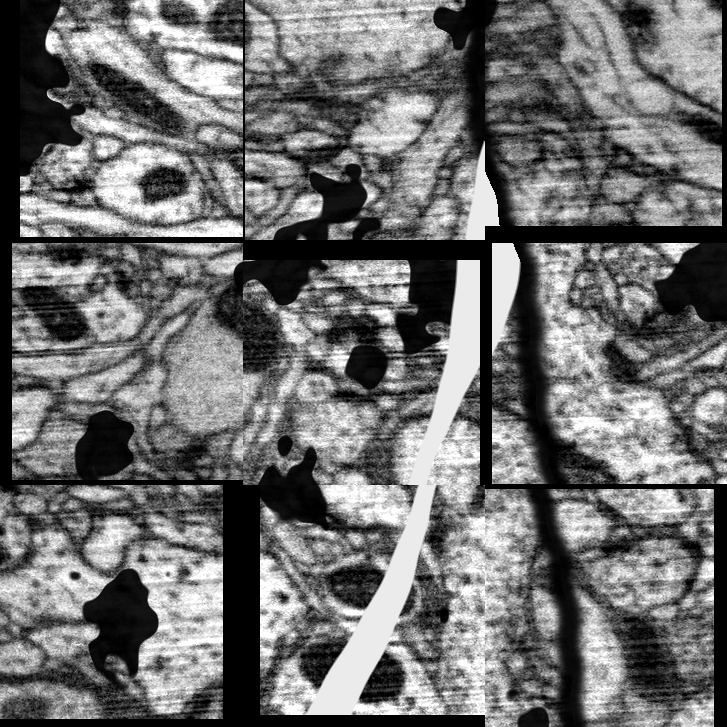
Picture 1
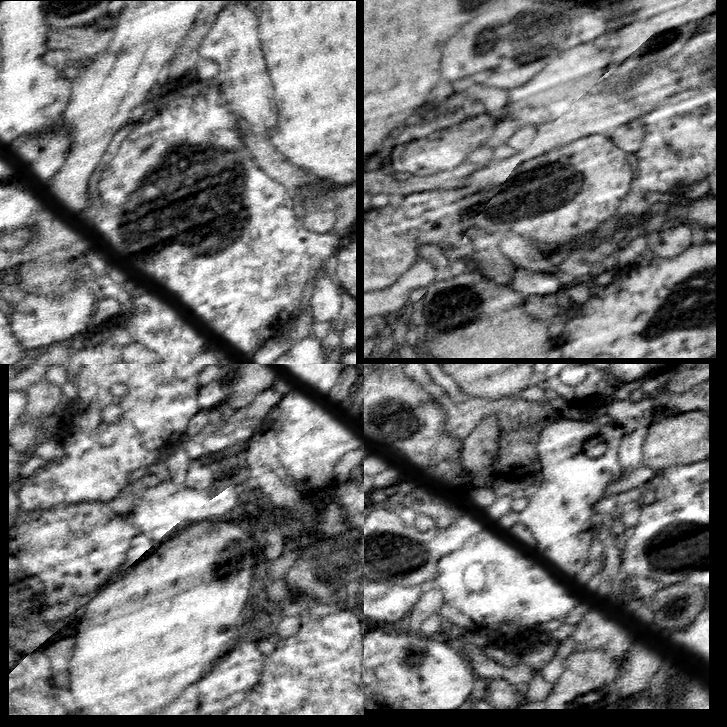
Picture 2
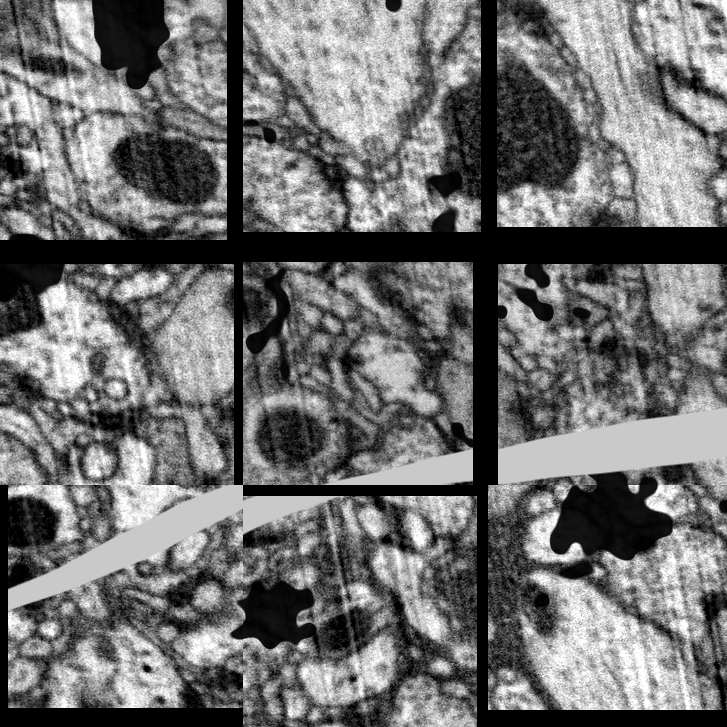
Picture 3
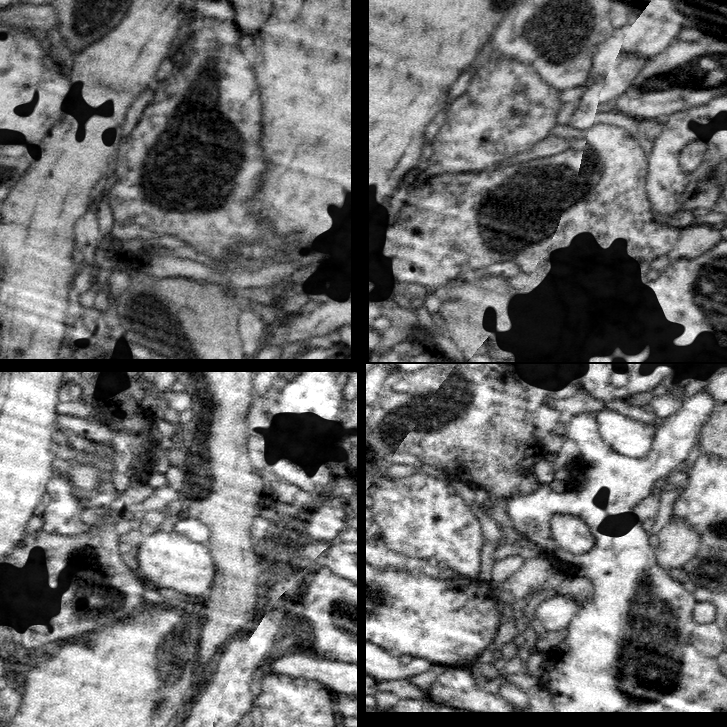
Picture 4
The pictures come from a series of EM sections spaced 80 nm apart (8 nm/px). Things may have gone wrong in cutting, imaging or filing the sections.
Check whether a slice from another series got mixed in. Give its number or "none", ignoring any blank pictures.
none

